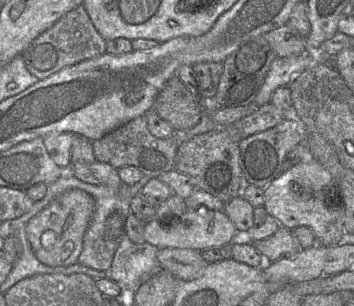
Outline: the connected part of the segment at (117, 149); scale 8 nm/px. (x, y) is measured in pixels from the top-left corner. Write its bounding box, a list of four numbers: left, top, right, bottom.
[93,115,179,178]

